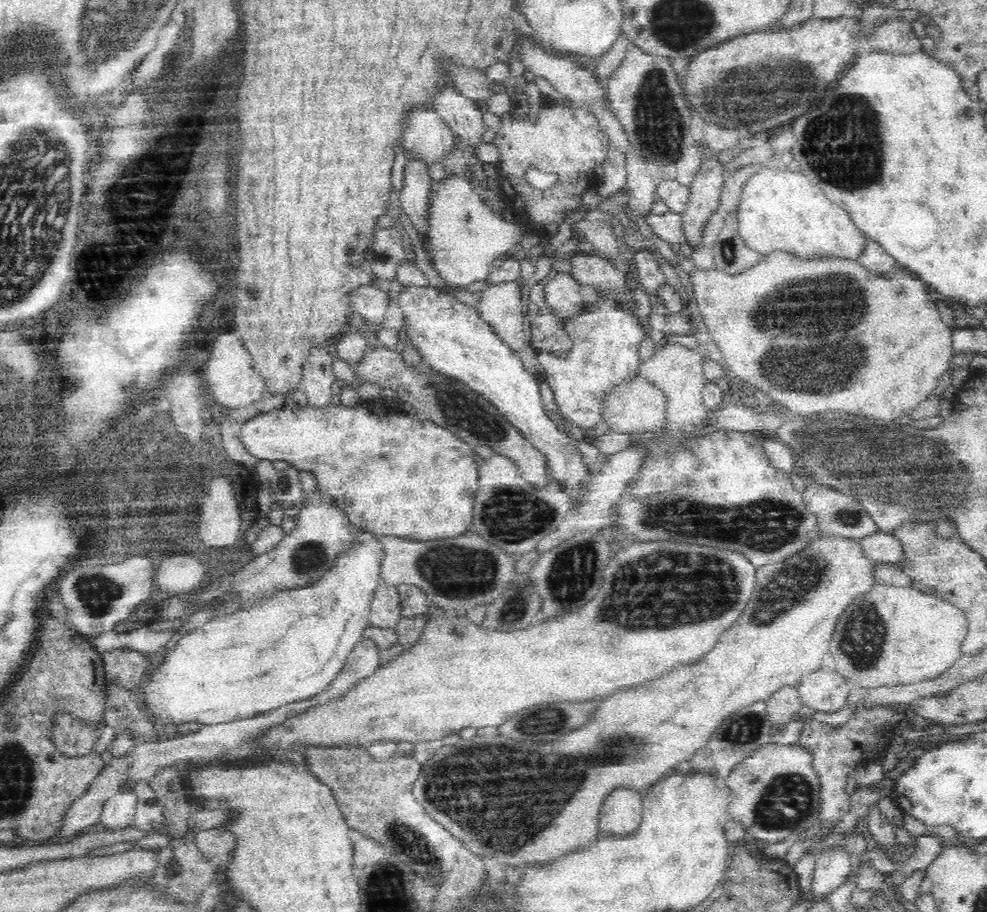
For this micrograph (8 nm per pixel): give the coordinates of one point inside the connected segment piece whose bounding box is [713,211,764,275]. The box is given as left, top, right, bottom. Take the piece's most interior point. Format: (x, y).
(731, 255)

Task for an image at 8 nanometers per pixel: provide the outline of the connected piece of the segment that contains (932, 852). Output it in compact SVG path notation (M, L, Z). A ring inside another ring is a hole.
M921 833L916 838L915 847L909 853L903 854L904 863L902 867L891 874L884 874L885 882L892 889L899 888L913 871L918 869L925 870L926 866L936 858L936 854L940 854L940 848L945 843L947 842L938 837Z

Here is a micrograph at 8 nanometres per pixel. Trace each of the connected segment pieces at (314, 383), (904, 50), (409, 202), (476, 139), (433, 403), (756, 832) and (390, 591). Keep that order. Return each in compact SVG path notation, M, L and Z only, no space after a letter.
M326 349L314 350L303 368L302 390L307 396L308 406L324 408L332 404L334 380L332 357Z
M890 18L866 36L874 51L890 51L894 54L912 54L922 50L920 38L914 35L910 22L902 18Z
M410 161L405 166L405 181L401 190L401 208L406 212L414 229L423 238L423 247L430 260L431 252L427 250L428 232L430 232L430 199L432 181L435 175L426 164Z
M440 90L434 108L440 120L448 125L457 145L472 151L481 144L486 127L474 101L459 94L457 90Z
M374 347L366 351L365 357L361 360L356 368L352 368L356 378L363 379L380 388L391 388L399 400L410 402L423 419L430 419L434 425L442 426L450 430L457 438L466 442L473 450L476 446L489 446L496 454L510 458L518 468L519 476L529 484L535 483L541 486L542 483L548 482L547 462L545 457L512 425L512 423L482 394L472 390L460 382L458 378L452 378L448 374L440 374L434 367L422 365L408 366L403 359L402 353L388 347Z
M770 742L756 748L733 767L724 781L732 789L726 812L743 824L749 837L758 838L766 845L784 841L794 832L803 833L819 821L820 779L812 769L808 749L798 743Z
M378 585L372 594L370 612L368 612L369 625L376 628L394 628L401 617L401 600L397 586Z

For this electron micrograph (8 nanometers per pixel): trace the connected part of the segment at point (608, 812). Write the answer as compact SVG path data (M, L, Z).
M632 787L612 788L600 804L598 824L604 834L632 834L640 826L643 791Z

